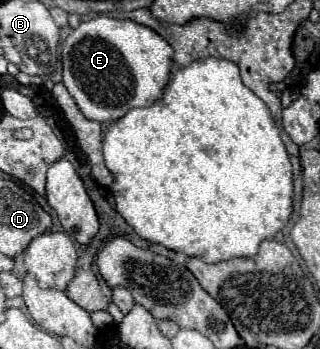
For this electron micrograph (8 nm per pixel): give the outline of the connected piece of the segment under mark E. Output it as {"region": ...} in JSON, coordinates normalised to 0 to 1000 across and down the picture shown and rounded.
{"region":[[[297,46],[284,57],[253,63],[241,80],[216,92],[216,103],[197,120],[191,155],[197,155],[197,241],[216,258],[234,298],[247,304],[253,327],[272,344],[341,350],[372,344],[422,304],[466,304],[509,275],[509,252],[534,206],[541,138],[491,92],[447,69],[384,52]]]}

